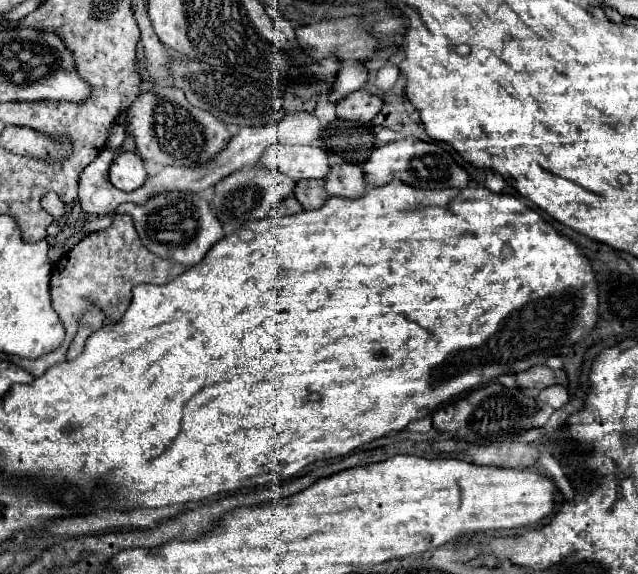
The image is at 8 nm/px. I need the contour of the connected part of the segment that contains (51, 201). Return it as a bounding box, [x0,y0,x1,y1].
[41,191,65,217]

